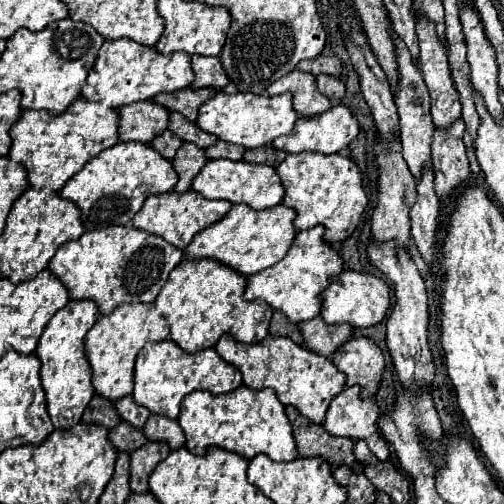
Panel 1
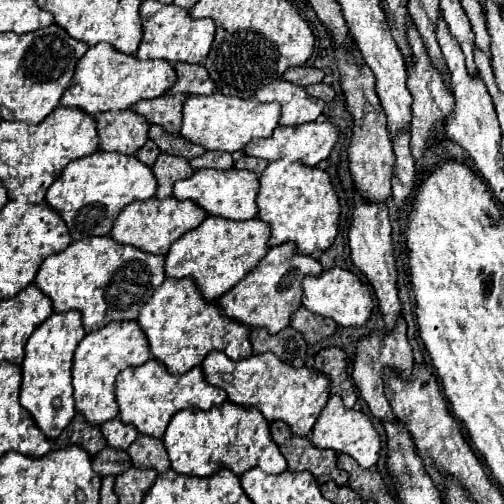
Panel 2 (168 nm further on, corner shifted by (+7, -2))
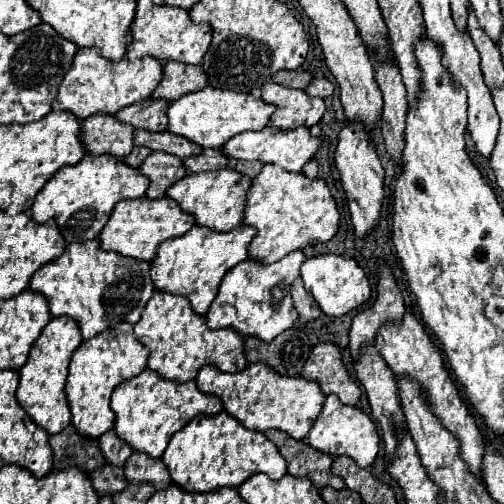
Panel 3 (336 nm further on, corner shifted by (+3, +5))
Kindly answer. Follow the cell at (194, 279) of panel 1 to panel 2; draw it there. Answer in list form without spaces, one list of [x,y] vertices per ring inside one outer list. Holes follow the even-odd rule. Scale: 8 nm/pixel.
[[[166,278],[152,298],[142,306],[138,316],[140,328],[146,332],[150,342],[150,352],[156,360],[166,364],[172,374],[184,374],[190,368],[202,364],[208,352],[220,350],[232,360],[252,356],[250,328],[238,320],[222,314],[216,300],[206,300],[196,280],[188,278]]]

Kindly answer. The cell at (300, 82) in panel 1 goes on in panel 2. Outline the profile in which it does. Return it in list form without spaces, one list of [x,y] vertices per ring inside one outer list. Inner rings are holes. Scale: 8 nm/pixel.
[[[282,78],[260,88],[256,92],[256,98],[258,102],[280,102],[282,104],[282,116],[280,116],[282,126],[298,126],[304,122],[312,122],[324,110],[322,100],[310,96],[306,88],[292,84],[288,80],[282,80]]]

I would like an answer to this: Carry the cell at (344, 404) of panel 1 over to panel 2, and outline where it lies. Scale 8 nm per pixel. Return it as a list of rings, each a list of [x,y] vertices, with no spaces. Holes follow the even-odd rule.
[[[330,396],[328,404],[320,412],[320,416],[318,416],[318,420],[316,420],[314,428],[312,428],[310,440],[318,448],[332,448],[338,454],[342,454],[342,452],[350,454],[362,468],[372,468],[378,462],[380,450],[382,450],[380,436],[378,436],[376,428],[372,426],[370,418],[366,414],[358,412],[358,410],[346,410],[342,406],[340,396]]]

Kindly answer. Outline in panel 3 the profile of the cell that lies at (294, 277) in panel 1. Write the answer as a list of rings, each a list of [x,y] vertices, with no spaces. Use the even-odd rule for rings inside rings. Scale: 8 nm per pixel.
[[[292,251],[284,259],[270,265],[252,259],[238,263],[224,275],[220,291],[208,309],[208,329],[234,329],[240,335],[260,337],[262,341],[270,343],[274,337],[294,327],[294,323],[298,321],[298,313],[288,291],[292,281],[300,275],[300,265],[304,261],[306,255],[302,251]]]

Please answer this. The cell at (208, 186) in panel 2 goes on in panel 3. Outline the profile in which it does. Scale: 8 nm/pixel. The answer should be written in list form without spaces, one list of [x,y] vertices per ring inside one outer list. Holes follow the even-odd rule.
[[[220,169],[214,173],[188,173],[180,181],[176,181],[168,191],[166,197],[174,199],[186,213],[194,215],[196,225],[204,225],[212,231],[232,231],[236,229],[244,217],[244,193],[248,191],[250,177],[240,175],[234,169]]]

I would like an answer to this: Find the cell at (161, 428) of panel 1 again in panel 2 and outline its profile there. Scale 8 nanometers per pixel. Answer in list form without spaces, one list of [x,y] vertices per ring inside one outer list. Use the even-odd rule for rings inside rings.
[[[140,434],[128,448],[128,454],[132,456],[132,464],[140,468],[156,468],[160,474],[170,468],[168,452],[164,448],[162,438],[144,436]]]

